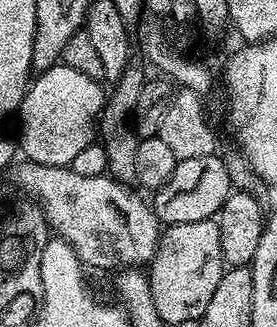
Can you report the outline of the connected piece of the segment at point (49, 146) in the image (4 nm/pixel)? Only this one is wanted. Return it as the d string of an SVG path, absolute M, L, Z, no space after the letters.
M61 62L51 68L43 68L31 79L16 120L22 123L20 152L31 164L43 164L53 168L65 168L84 150L95 143L100 132L100 117L104 103L104 88L99 81L72 70Z

